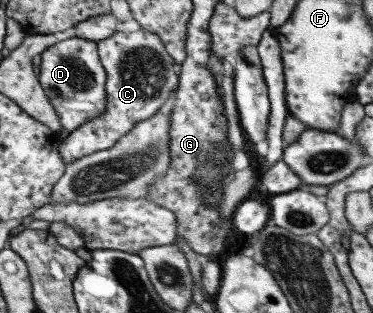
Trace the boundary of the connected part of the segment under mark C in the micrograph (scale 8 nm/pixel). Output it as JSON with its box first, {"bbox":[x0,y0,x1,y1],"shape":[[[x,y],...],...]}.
{"bbox":[57,30,178,164],"shape":[[[138,30],[134,33],[115,31],[110,37],[97,42],[97,54],[105,71],[105,112],[89,119],[61,140],[57,150],[61,162],[64,164],[114,145],[115,141],[127,134],[137,121],[148,119],[154,115],[166,101],[170,87],[178,82],[177,76],[172,72],[174,61],[162,46],[160,38],[144,30]]]}

